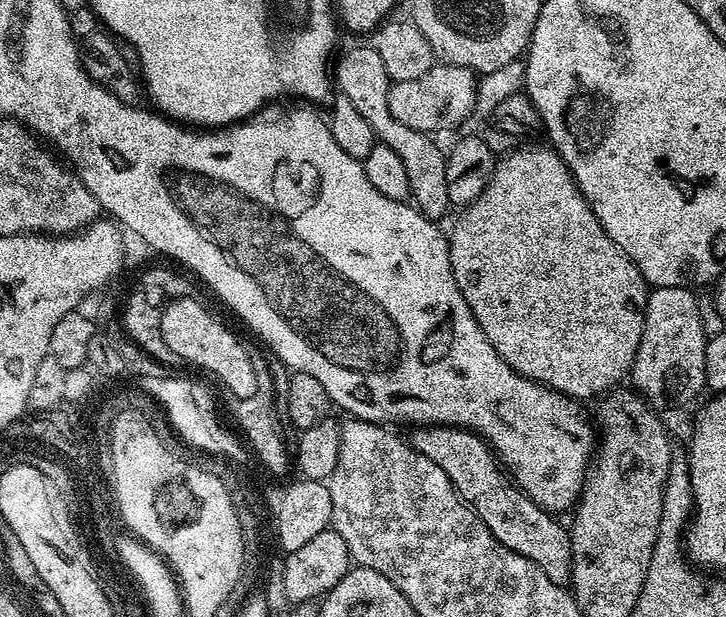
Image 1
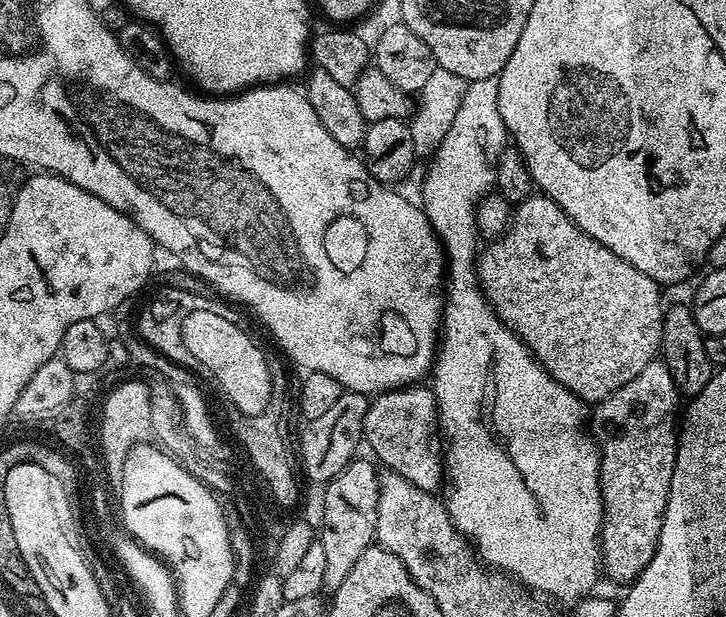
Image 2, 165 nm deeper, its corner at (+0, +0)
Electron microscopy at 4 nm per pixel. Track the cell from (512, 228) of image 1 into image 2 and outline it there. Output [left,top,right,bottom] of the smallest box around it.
[478,194,666,402]

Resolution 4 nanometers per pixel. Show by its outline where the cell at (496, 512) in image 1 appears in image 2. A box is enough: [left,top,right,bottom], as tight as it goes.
[364,386,446,494]

